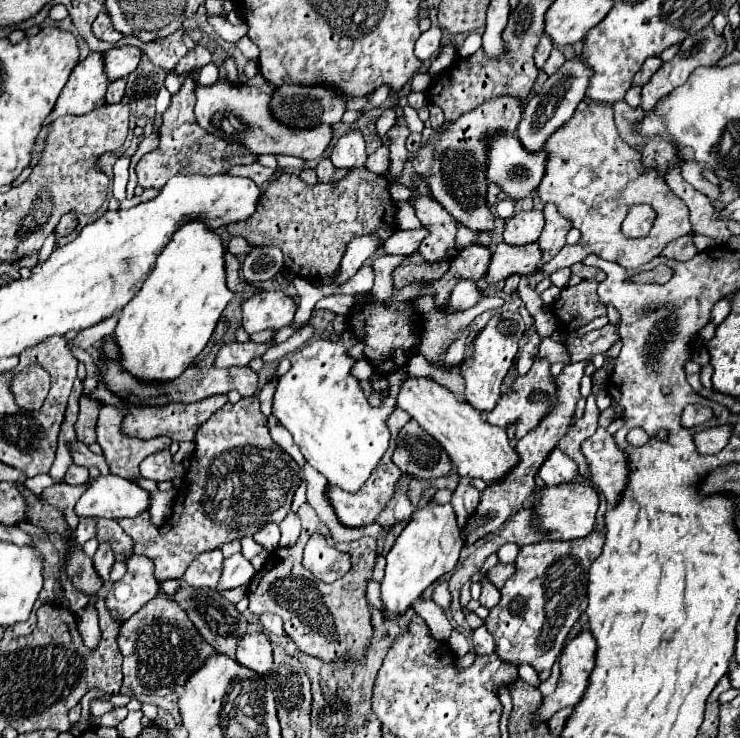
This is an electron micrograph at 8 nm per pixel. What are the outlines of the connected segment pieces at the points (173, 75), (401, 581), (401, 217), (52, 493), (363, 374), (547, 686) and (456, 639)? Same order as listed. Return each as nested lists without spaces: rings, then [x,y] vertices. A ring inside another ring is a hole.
[[[171,71],[167,74],[164,85],[171,95],[174,95],[180,90],[184,78],[192,74],[195,75],[195,80],[197,80],[199,71],[193,71],[190,74],[186,73],[182,75],[178,75],[175,71]]]
[[[428,502],[426,506],[416,508],[406,528],[396,538],[392,550],[386,556],[388,564],[382,580],[382,600],[386,604],[384,612],[386,618],[390,618],[392,614],[404,614],[432,582],[436,582],[442,574],[454,570],[462,546],[464,540],[456,526],[456,514],[450,502],[448,504]]]
[[[409,201],[396,202],[396,222],[398,222],[400,230],[419,228],[419,220],[415,216],[414,209]]]
[[[92,467],[86,484],[70,486],[70,484],[64,484],[64,482],[62,482],[62,484],[54,484],[54,486],[50,486],[50,488],[46,488],[46,490],[42,492],[42,498],[44,498],[48,504],[52,504],[52,506],[58,508],[60,512],[64,512],[69,527],[68,534],[70,534],[70,542],[74,540],[74,532],[79,523],[79,517],[74,512],[74,504],[76,504],[76,500],[82,496],[82,492],[86,491],[88,484],[90,484],[96,476],[98,476],[98,470],[96,470],[96,467]]]
[[[358,358],[358,360],[354,362],[350,374],[352,374],[356,380],[368,380],[368,378],[374,374],[374,370],[370,368],[370,364],[368,364],[364,358]]]
[[[557,660],[551,669],[550,677],[547,680],[541,682],[541,684],[539,685],[539,690],[541,691],[541,693],[544,694],[544,696],[550,695],[555,690],[559,678],[560,678],[560,664],[559,660]]]
[[[454,630],[454,632],[452,632],[452,636],[450,636],[448,644],[450,644],[450,646],[452,646],[452,650],[456,652],[456,656],[464,656],[464,654],[468,652],[468,640],[466,640],[466,638],[464,638],[464,634],[460,634],[458,630]]]

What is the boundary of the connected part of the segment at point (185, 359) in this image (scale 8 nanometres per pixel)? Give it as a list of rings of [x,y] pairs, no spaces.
[[[188,222],[182,226],[164,252],[158,256],[156,268],[140,288],[140,292],[126,304],[120,314],[114,340],[120,350],[120,368],[144,382],[170,382],[176,380],[204,350],[208,344],[216,322],[234,296],[226,288],[226,272],[224,272],[224,254],[226,248],[216,232],[208,230],[204,224]]]

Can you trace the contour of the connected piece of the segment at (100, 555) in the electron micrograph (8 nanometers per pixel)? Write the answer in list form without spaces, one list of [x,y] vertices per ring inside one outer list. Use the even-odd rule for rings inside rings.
[[[100,542],[96,554],[94,554],[94,566],[98,570],[98,574],[102,576],[104,582],[108,582],[108,574],[110,574],[110,568],[114,564],[114,552],[112,552],[112,546],[108,542]]]

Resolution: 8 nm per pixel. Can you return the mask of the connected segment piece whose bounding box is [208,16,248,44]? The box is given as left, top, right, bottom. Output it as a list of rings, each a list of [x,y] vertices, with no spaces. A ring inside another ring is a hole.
[[[208,16],[208,24],[210,24],[226,42],[230,42],[230,44],[238,44],[238,40],[244,38],[248,31],[246,24],[234,26],[234,24],[230,24],[226,18],[222,18],[222,16]]]

